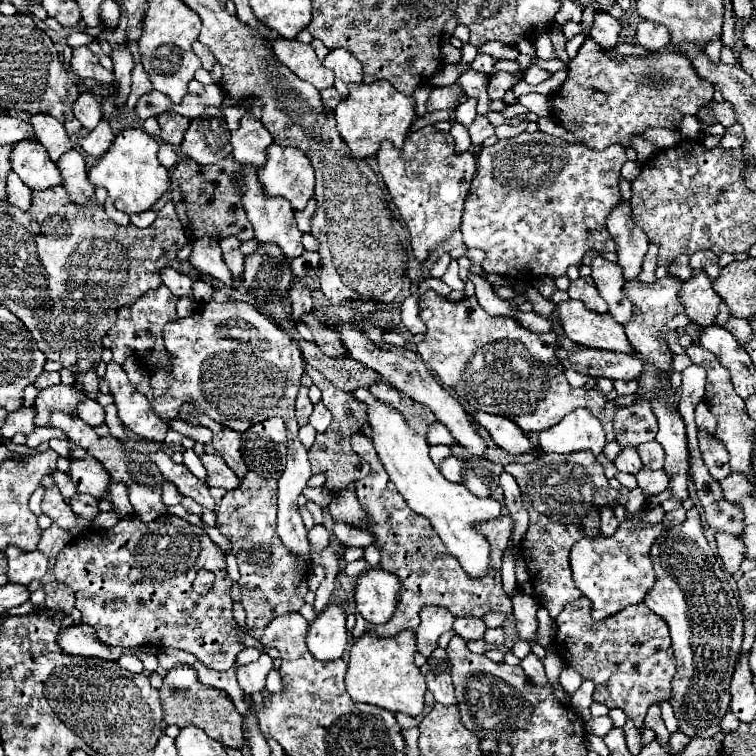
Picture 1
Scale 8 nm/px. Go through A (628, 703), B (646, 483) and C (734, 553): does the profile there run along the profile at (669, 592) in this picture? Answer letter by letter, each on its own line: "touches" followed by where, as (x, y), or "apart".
A: touches (670, 644)
B: apart
C: touches (724, 567)

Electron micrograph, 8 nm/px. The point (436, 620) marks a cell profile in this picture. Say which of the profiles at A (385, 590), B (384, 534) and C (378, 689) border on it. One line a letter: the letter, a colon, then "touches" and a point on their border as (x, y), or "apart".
A: apart
B: touches (433, 604)
C: touches (415, 640)

